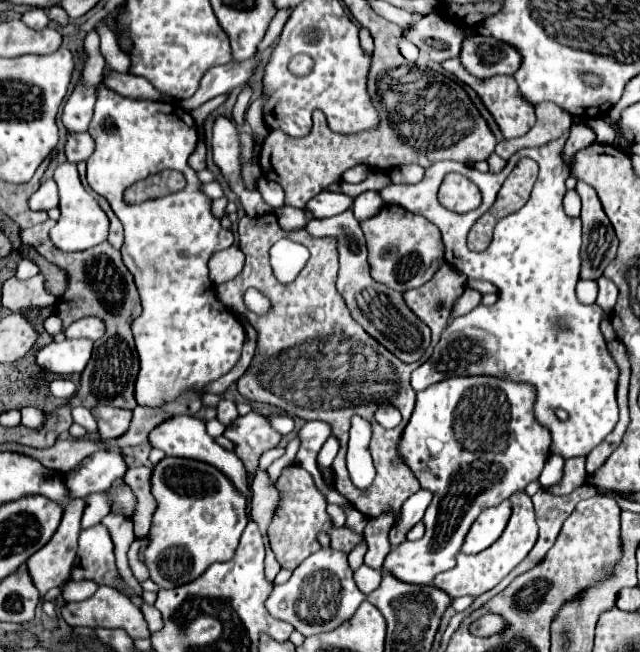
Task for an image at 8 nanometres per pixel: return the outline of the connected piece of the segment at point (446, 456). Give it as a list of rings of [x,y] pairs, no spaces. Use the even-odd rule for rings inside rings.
[[[489,375],[449,377],[417,393],[417,405],[397,443],[397,455],[411,469],[421,487],[433,493],[433,501],[423,517],[423,523],[427,527],[425,535],[415,543],[397,545],[385,557],[383,567],[387,571],[391,571],[397,579],[405,583],[429,585],[437,573],[447,571],[455,565],[455,555],[459,553],[469,527],[483,509],[499,505],[501,501],[509,499],[515,491],[523,491],[531,481],[539,479],[545,461],[549,457],[551,431],[535,419],[533,409],[535,399],[537,399],[535,385]],[[467,449],[503,449],[503,451],[487,453]]]

